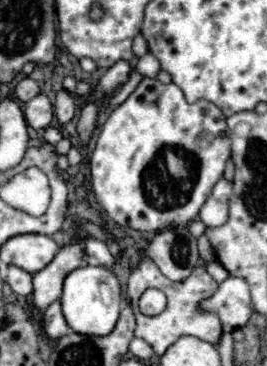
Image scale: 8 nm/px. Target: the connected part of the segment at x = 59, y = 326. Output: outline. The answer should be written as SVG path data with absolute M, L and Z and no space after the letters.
M53 302L43 314L43 330L51 340L59 340L67 332L67 322L61 312L61 304Z

